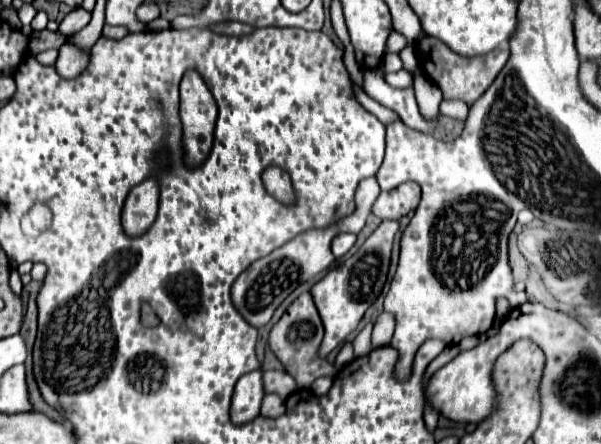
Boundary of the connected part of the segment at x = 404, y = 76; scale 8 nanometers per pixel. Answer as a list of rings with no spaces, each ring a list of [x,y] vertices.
[[[405,69],[397,71],[397,73],[389,73],[385,75],[385,81],[391,85],[391,87],[399,87],[399,89],[407,89],[413,85],[413,75],[407,73]]]

